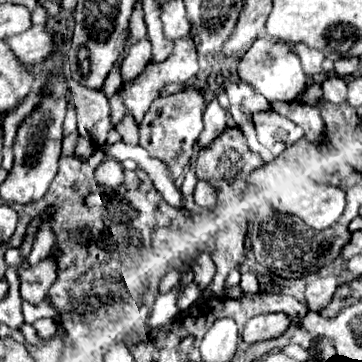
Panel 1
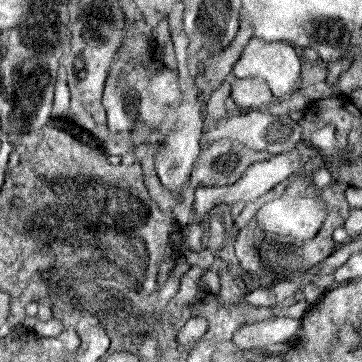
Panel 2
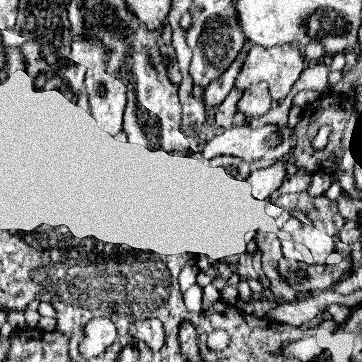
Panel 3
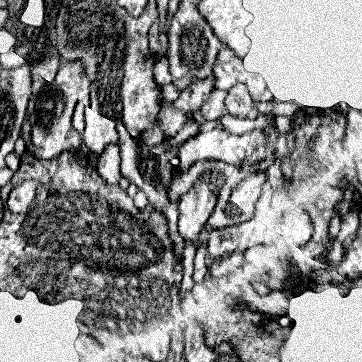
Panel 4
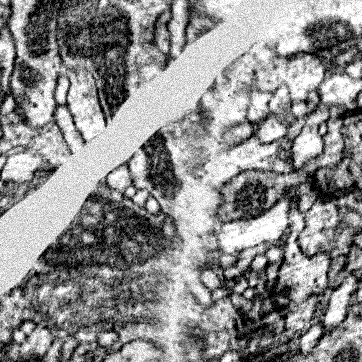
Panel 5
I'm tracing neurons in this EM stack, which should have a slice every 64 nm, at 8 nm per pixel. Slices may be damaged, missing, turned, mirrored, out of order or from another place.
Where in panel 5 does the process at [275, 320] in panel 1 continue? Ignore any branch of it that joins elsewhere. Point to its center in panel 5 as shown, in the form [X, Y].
[312, 337]

